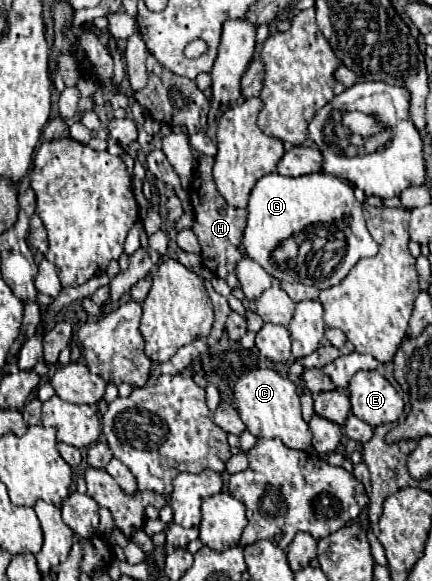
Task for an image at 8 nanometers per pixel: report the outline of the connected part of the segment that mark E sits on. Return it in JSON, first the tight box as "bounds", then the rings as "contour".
{"bounds":[348,370,404,428],"contour":[[[376,370],[354,374],[348,386],[348,396],[352,414],[372,428],[396,422],[404,410],[404,402],[396,388]]]}

